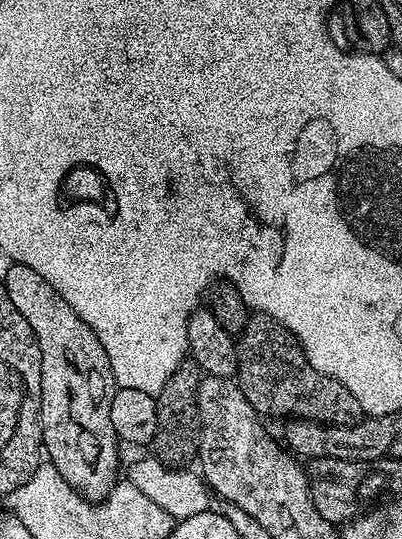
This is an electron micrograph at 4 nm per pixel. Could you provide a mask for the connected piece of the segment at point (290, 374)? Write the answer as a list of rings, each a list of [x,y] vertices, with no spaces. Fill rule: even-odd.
[[[270,325],[267,331],[262,327],[247,326],[238,347],[236,379],[262,417],[286,415],[335,427],[349,427],[364,418],[360,401],[348,393],[338,378],[316,370],[291,331],[281,325]]]

